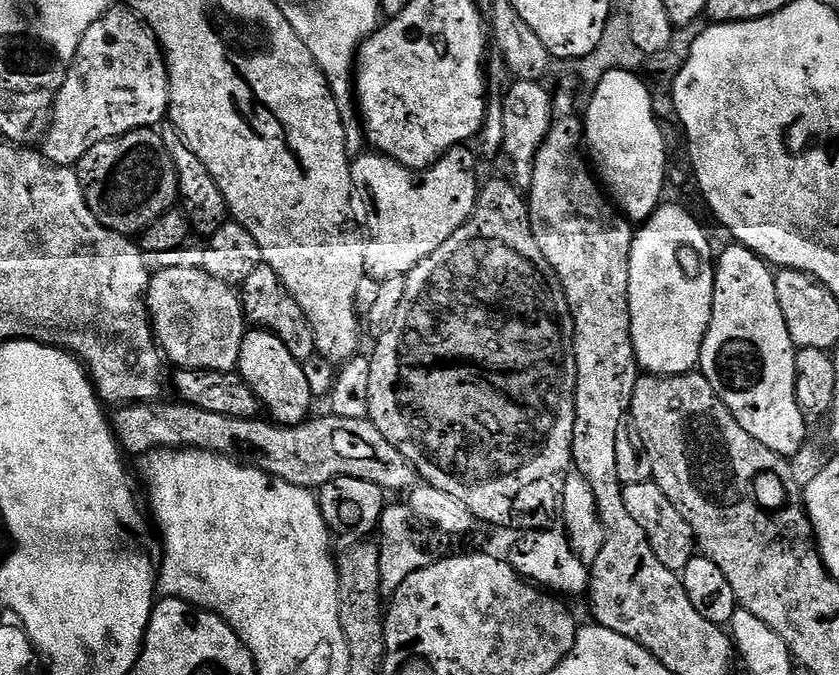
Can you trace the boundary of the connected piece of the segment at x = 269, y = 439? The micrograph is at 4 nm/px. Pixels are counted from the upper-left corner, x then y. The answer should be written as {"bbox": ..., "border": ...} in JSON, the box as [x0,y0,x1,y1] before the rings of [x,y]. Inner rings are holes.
{"bbox":[111,402,418,493],"border":[[[181,402],[164,403],[122,404],[113,411],[116,413],[111,413],[112,433],[129,457],[139,458],[157,450],[201,448],[204,452],[229,456],[231,460],[262,470],[274,478],[282,478],[299,488],[313,490],[334,478],[345,476],[362,478],[374,482],[379,488],[393,488],[403,493],[418,480],[409,460],[402,458],[400,451],[386,442],[382,430],[367,418],[326,414],[317,420],[309,418],[302,424],[285,426],[267,419],[214,414]]]}

